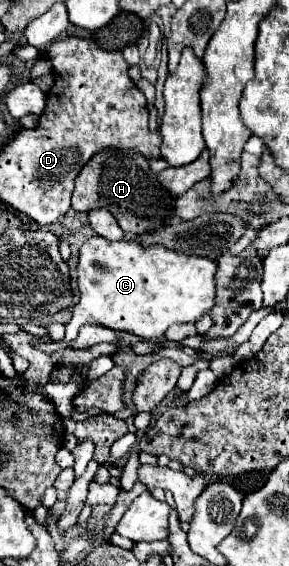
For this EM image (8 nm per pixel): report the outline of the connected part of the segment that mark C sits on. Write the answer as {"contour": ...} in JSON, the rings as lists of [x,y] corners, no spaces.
{"contour":[[[91,237],[79,251],[79,303],[67,331],[79,329],[79,323],[99,323],[109,329],[137,333],[143,339],[159,339],[175,323],[197,323],[201,315],[215,305],[217,263],[185,255],[165,247],[141,247],[139,241],[109,241]]]}

